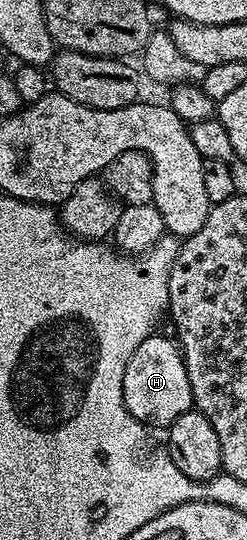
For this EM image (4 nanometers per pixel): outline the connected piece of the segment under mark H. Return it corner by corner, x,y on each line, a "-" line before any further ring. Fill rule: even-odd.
155,332
136,348
136,352
132,352
128,368
124,368
124,404
134,419
147,428
168,428
178,417
184,416
184,412
191,410
194,404
192,384
188,384
188,368
182,359
182,348
173,337
165,338
161,332

